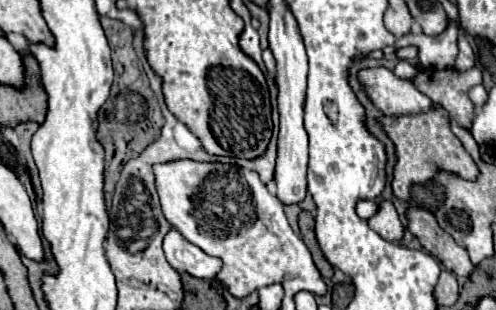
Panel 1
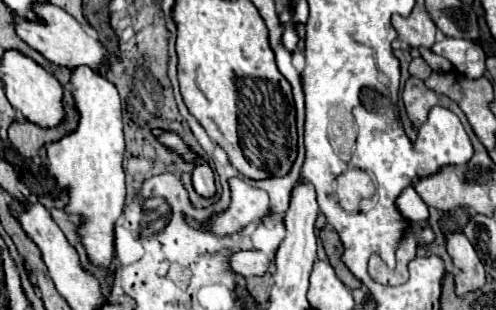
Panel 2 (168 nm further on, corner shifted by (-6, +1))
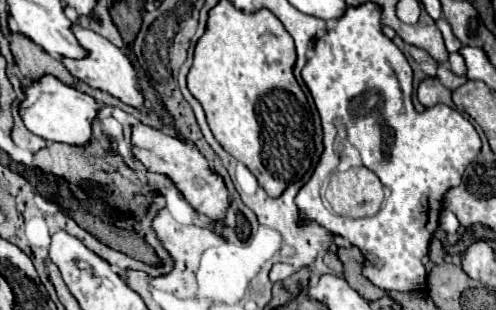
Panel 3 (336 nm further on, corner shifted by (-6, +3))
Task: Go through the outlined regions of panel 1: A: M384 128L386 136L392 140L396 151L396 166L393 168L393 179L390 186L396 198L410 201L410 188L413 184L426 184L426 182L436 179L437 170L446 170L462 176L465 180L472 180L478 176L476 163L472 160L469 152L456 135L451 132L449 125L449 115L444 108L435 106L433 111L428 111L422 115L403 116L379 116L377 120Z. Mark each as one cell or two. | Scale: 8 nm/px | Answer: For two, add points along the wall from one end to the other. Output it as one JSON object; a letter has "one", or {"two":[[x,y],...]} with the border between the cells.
{"A":"one"}

